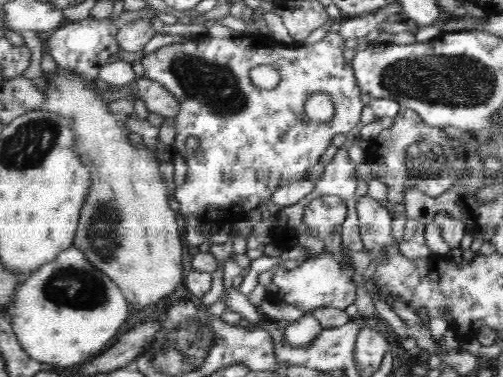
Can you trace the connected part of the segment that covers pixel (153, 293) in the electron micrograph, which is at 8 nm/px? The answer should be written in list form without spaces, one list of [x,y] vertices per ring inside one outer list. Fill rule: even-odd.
[[[59,70],[59,75],[50,76],[51,82],[41,81],[38,85],[44,88],[48,92],[48,101],[43,108],[48,108],[53,112],[59,112],[61,114],[70,114],[74,118],[74,129],[78,132],[78,151],[84,154],[86,158],[90,158],[90,161],[94,164],[94,181],[93,187],[91,187],[91,194],[87,198],[87,204],[83,205],[81,210],[81,218],[79,227],[77,230],[77,236],[74,238],[74,246],[79,247],[81,251],[85,252],[87,259],[95,265],[99,270],[102,270],[105,274],[109,275],[109,278],[119,285],[119,288],[126,294],[126,299],[131,303],[134,310],[139,308],[147,308],[147,306],[153,306],[153,304],[159,304],[161,300],[167,298],[169,294],[173,294],[181,284],[183,284],[183,276],[185,276],[185,270],[183,270],[182,250],[183,242],[181,242],[181,233],[176,224],[176,215],[178,214],[174,204],[171,201],[171,195],[168,193],[168,186],[161,179],[159,175],[159,161],[153,159],[153,151],[147,149],[145,146],[134,147],[128,140],[128,132],[125,131],[122,124],[121,115],[114,115],[106,107],[106,96],[98,96],[95,93],[95,89],[92,86],[88,86],[89,80],[83,77],[77,77],[73,75],[67,75],[67,73]]]

